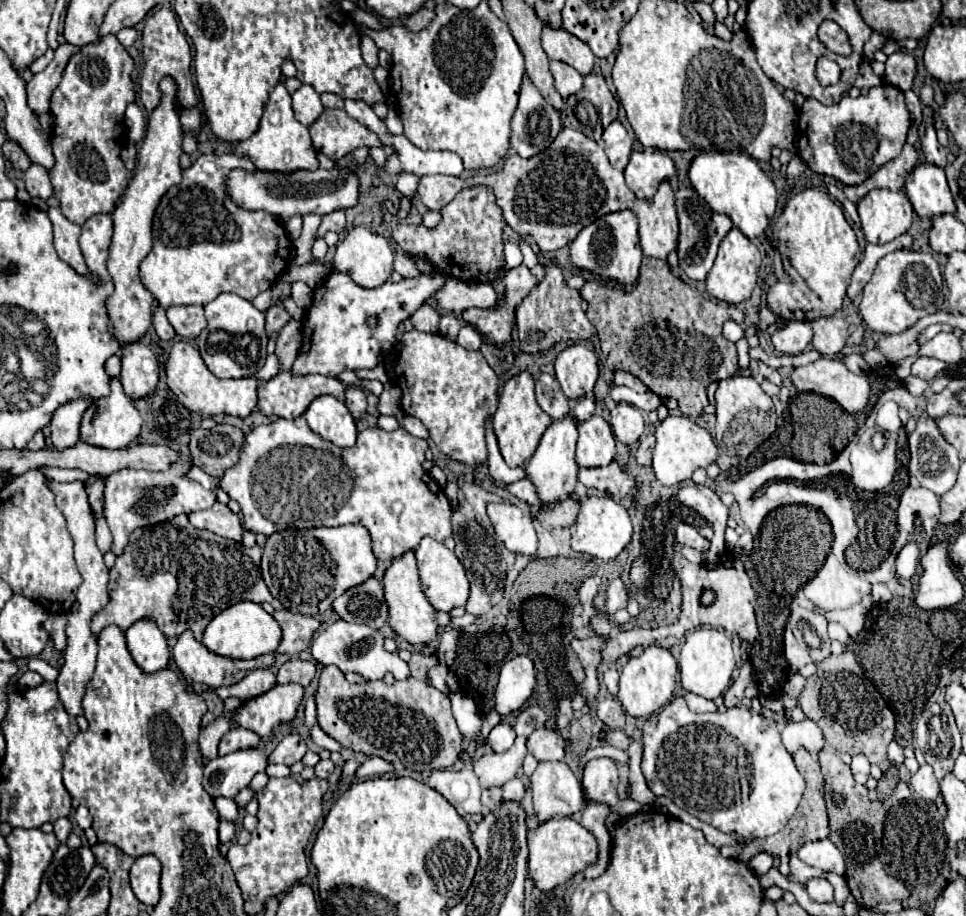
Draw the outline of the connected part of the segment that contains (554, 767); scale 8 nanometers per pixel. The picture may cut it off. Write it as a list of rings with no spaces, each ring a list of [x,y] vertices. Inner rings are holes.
[[[540,762],[530,778],[538,822],[552,816],[572,816],[580,810],[580,780],[566,762]]]

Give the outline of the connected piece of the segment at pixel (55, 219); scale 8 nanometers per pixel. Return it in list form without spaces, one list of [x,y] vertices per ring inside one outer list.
[[[50,207],[47,214],[53,225],[54,247],[58,256],[72,266],[80,276],[88,278],[90,282],[100,284],[100,278],[96,278],[96,274],[92,274],[82,258],[82,252],[78,248],[78,236],[80,236],[80,226],[72,224],[66,216],[64,216],[59,207]]]

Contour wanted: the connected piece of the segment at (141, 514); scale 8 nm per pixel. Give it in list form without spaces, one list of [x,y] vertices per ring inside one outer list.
[[[180,454],[180,462],[170,466],[164,472],[148,472],[148,470],[120,470],[110,474],[104,480],[104,516],[108,520],[108,528],[114,536],[112,550],[120,554],[128,542],[128,536],[134,528],[144,528],[160,522],[168,522],[178,514],[190,514],[196,510],[208,510],[216,502],[216,494],[204,490],[198,482],[190,480],[186,472],[190,470],[190,454]]]

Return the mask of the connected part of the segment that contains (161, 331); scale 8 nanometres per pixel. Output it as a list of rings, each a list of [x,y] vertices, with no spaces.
[[[158,306],[158,308],[154,310],[154,318],[152,318],[152,326],[154,326],[156,334],[158,334],[158,336],[160,336],[162,340],[172,340],[172,338],[176,336],[174,328],[170,326],[170,322],[168,322],[168,318],[166,318],[166,310],[164,310],[162,306]]]

